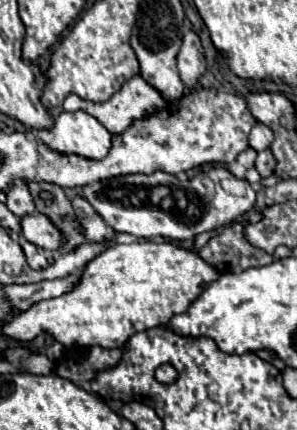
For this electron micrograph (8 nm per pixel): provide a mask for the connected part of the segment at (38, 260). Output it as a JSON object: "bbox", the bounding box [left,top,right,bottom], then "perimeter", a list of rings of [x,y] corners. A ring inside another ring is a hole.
{"bbox":[19,237,47,269],"perimeter":[[[23,237],[19,239],[19,243],[21,243],[21,247],[23,247],[23,253],[25,253],[27,263],[29,263],[31,269],[43,269],[43,267],[47,267],[47,257],[45,257],[45,251],[43,251],[41,247],[29,243],[29,241],[23,239]]]}

